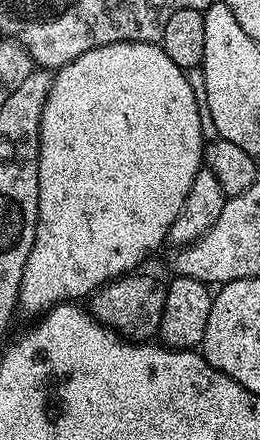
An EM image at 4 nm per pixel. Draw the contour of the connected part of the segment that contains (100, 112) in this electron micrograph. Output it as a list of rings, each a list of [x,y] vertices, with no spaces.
[[[117,42],[116,44],[108,44],[100,48],[92,48],[88,52],[84,52],[80,56],[76,56],[76,60],[72,60],[63,66],[61,70],[53,75],[50,83],[50,91],[46,97],[44,104],[44,112],[40,120],[40,204],[38,205],[38,223],[36,224],[36,240],[32,244],[32,252],[28,252],[28,264],[24,264],[24,276],[20,280],[20,288],[18,289],[18,305],[24,311],[34,314],[33,316],[41,316],[53,306],[61,306],[62,303],[71,300],[82,300],[87,295],[98,289],[99,286],[106,285],[107,282],[112,282],[116,278],[121,278],[122,275],[128,274],[139,269],[138,266],[161,242],[167,241],[172,224],[176,220],[176,216],[181,212],[184,200],[188,196],[188,188],[192,188],[192,180],[196,176],[198,170],[204,166],[204,139],[201,132],[200,112],[198,110],[196,96],[193,94],[192,88],[189,87],[186,79],[186,71],[181,70],[176,64],[172,64],[172,59],[168,57],[168,52],[164,52],[161,45],[153,42]]]

